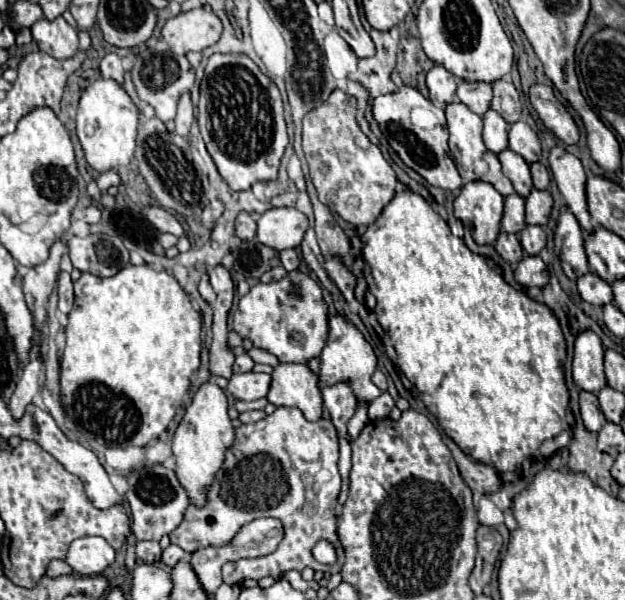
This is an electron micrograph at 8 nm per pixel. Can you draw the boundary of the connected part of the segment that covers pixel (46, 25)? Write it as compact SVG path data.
M63 16L55 20L41 18L39 22L35 22L35 26L31 26L31 32L39 50L55 58L69 58L79 50L77 28L69 26Z

